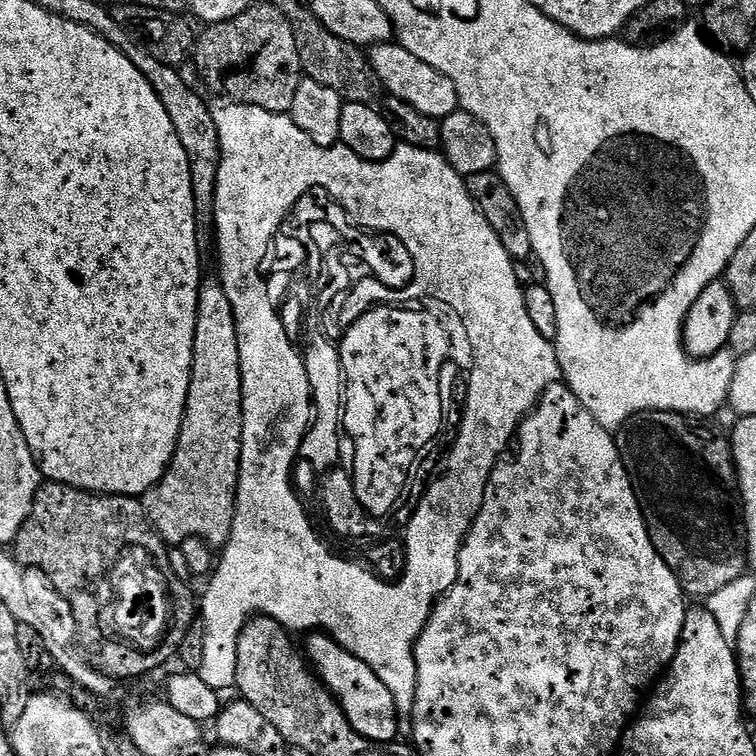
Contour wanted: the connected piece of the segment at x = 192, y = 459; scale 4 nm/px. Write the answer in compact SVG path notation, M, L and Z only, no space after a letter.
M205 279L200 286L198 318L194 330L194 358L190 374L190 394L186 398L186 410L182 418L182 430L178 434L176 449L170 466L160 483L142 497L144 511L161 540L178 546L186 538L198 538L213 546L228 543L236 509L236 491L240 481L240 455L242 454L242 430L244 429L244 399L242 398L242 370L238 350L238 326L234 318L234 306L226 298L226 290L219 279Z

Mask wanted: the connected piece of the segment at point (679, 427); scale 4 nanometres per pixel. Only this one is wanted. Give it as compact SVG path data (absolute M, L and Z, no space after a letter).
M640 412L637 416L631 416L621 426L616 436L616 445L620 448L620 457L626 466L628 476L636 486L636 497L648 527L650 542L654 542L654 550L658 550L662 562L666 562L666 566L670 566L670 570L674 570L674 574L678 578L680 585L683 586L685 593L689 597L701 596L701 598L707 598L717 593L718 590L722 589L722 586L727 586L734 579L745 575L750 568L748 562L748 541L742 535L740 482L736 479L736 464L732 461L732 441L727 431L721 431L715 426L707 428L704 424L707 423L697 422L695 419L678 412Z

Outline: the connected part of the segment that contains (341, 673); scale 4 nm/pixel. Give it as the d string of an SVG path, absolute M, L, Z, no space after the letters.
M315 631L307 640L306 659L309 665L340 703L340 709L346 714L350 726L375 744L393 743L401 735L400 719L394 706L394 694L386 690L382 678L378 678L378 674L374 674L374 670L370 670L362 658L354 658L350 650L346 650L331 636Z

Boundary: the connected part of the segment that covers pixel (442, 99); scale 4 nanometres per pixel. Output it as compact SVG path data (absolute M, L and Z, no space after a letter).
M399 42L377 44L367 53L367 57L372 63L374 74L378 74L383 91L414 106L414 110L441 121L460 108L458 90L454 90L454 82L438 74L438 70L426 66L422 58L414 58L414 54L410 54L410 50L403 48Z

